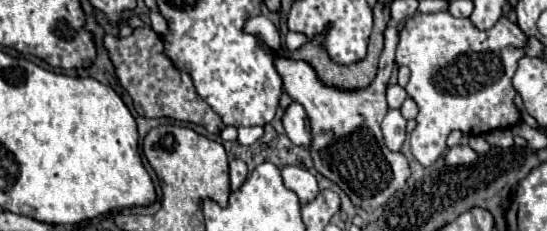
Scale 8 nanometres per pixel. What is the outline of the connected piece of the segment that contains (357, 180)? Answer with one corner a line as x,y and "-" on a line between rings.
395,26
385,30
385,50
379,58
375,80
361,90
341,90
337,86
325,86
317,72
305,60
285,58
273,52
273,64
283,80
283,90
299,102
311,122
311,146
309,154
317,172
333,180
349,200
365,210
373,212
383,206
409,178
409,164
403,152
393,152
385,146
381,138
381,120
385,118
389,106
385,102
385,90
389,76
395,68
395,48
399,34

